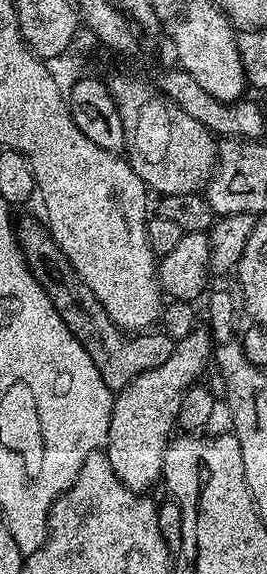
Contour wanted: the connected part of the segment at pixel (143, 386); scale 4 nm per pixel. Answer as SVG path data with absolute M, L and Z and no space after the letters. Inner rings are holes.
M195 329L183 339L175 342L172 353L168 358L161 360L157 367L137 375L123 391L114 395L114 408L110 414L110 424L104 453L112 465L119 481L130 491L146 493L149 487L159 486L162 479L162 466L166 456L168 440L171 438L170 430L174 431L177 421L177 411L180 409L181 399L191 386L199 382L198 374L205 369L206 363L212 359L212 336L209 330Z

